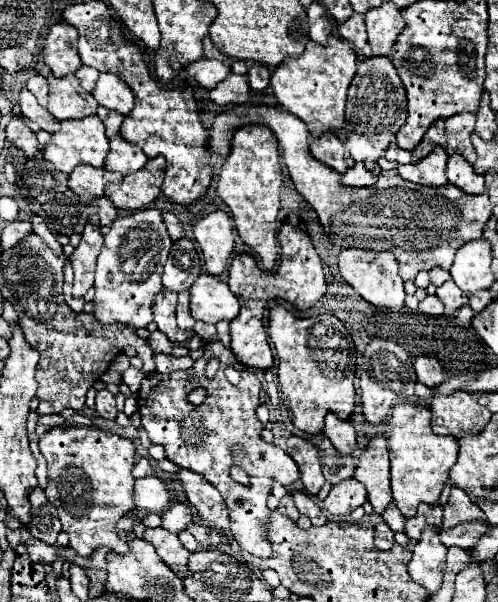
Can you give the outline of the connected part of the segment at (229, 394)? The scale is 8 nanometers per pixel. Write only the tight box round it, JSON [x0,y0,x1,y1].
[138,348,300,558]

